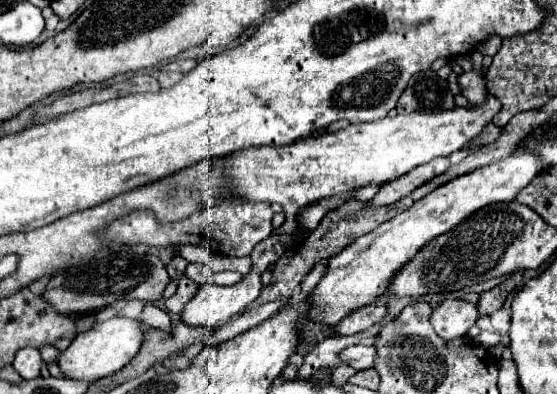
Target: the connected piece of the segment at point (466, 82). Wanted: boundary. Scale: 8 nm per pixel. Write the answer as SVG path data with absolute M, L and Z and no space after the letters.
M483 57L485 71L471 69L471 71L459 75L461 91L463 91L463 95L465 95L467 99L473 99L473 105L477 105L477 103L485 103L485 89L487 89L485 75L487 75L487 67L489 67L489 63L491 63L491 57Z

